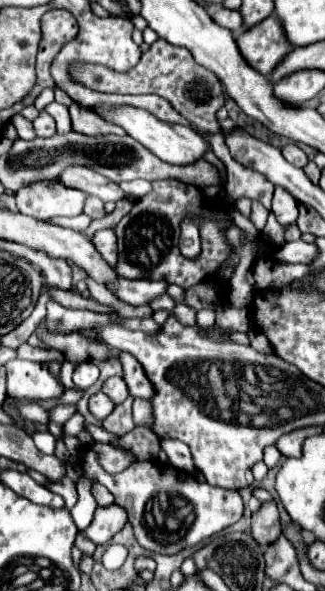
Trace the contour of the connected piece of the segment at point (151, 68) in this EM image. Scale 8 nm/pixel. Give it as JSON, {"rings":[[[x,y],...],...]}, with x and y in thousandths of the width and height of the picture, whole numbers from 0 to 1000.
{"rings":[[[505,66],[468,73],[462,83],[437,90],[431,107],[388,124],[363,124],[345,120],[338,113],[289,107],[228,107],[228,113],[215,113],[215,130],[240,134],[240,140],[265,140],[265,147],[289,147],[289,154],[320,157],[480,157],[511,171],[523,171],[523,178],[597,215],[646,225],[677,218],[665,188],[689,178],[683,140],[658,124],[615,113],[585,93],[585,86],[566,80],[523,76]]]}

